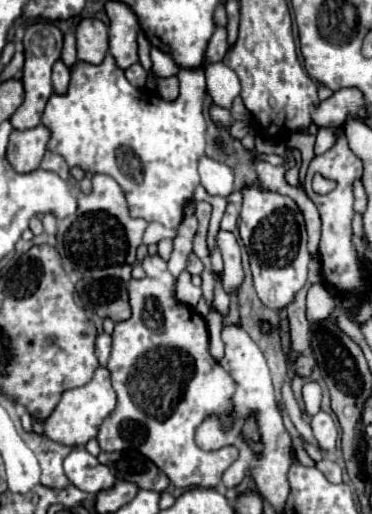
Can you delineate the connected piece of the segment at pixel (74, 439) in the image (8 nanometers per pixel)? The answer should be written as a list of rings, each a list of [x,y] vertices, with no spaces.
[[[97,368],[91,382],[87,382],[81,388],[71,388],[69,392],[67,390],[63,392],[57,408],[45,420],[45,436],[51,438],[53,442],[59,442],[65,446],[85,446],[91,438],[97,436],[97,430],[99,430],[103,418],[109,416],[109,412],[113,412],[115,404],[117,404],[117,398],[111,388],[109,372],[107,372],[107,368]]]

